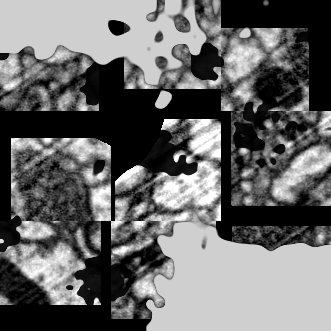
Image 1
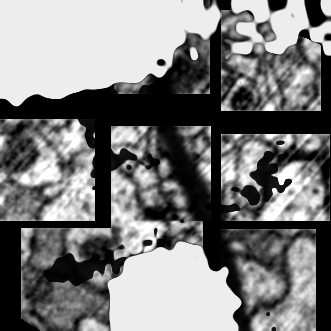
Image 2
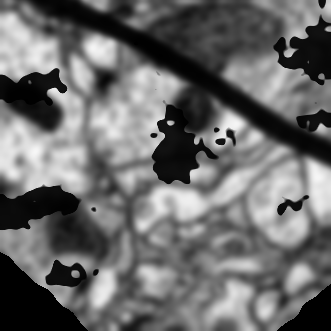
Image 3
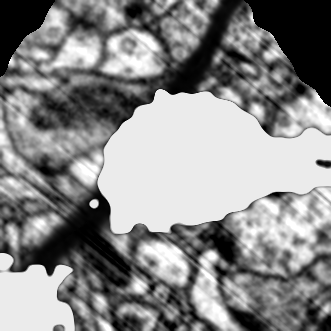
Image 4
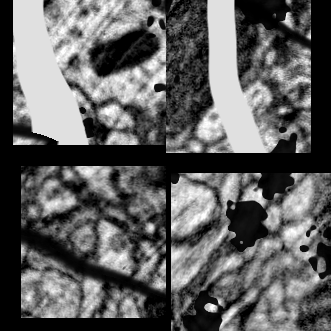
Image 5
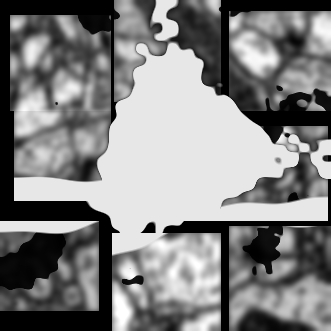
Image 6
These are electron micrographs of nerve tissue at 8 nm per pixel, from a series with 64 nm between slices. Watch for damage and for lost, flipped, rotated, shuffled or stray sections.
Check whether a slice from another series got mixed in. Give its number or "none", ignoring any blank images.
2

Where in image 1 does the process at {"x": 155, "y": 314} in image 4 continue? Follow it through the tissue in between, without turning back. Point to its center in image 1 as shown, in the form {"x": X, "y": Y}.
{"x": 37, "y": 103}

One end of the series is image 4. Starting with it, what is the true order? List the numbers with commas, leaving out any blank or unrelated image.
4, 6, 1, 5, 3

